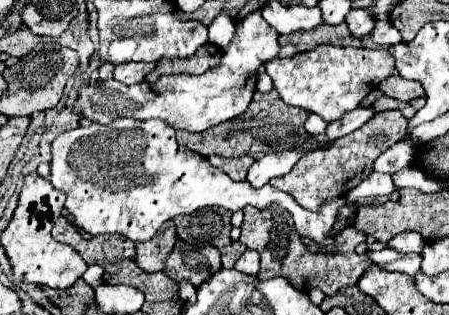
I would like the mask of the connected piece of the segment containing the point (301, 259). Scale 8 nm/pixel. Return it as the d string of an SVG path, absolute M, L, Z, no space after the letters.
M247 206L245 210L245 220L243 220L243 232L239 242L245 244L247 248L253 248L261 254L261 270L257 274L259 280L269 280L275 276L287 278L295 288L309 292L311 288L319 288L325 296L333 296L341 288L355 286L357 280L363 276L363 272L373 264L367 254L357 254L355 246L359 242L365 242L365 234L359 232L353 226L347 226L345 230L339 232L339 240L347 242L347 254L313 254L305 248L301 236L297 234L293 226L293 218L287 210L283 208L269 208L269 210L257 210L253 206Z

